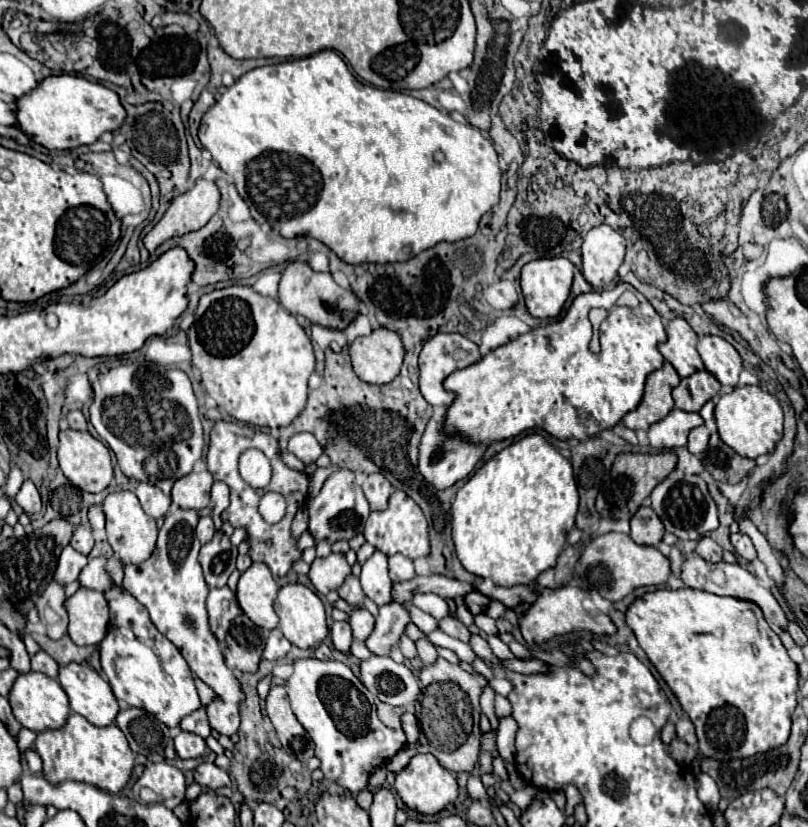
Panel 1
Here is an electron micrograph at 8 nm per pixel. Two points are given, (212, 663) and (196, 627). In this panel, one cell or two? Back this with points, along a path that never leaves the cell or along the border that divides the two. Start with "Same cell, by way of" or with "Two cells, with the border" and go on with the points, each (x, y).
Same cell, by way of (212, 646)

